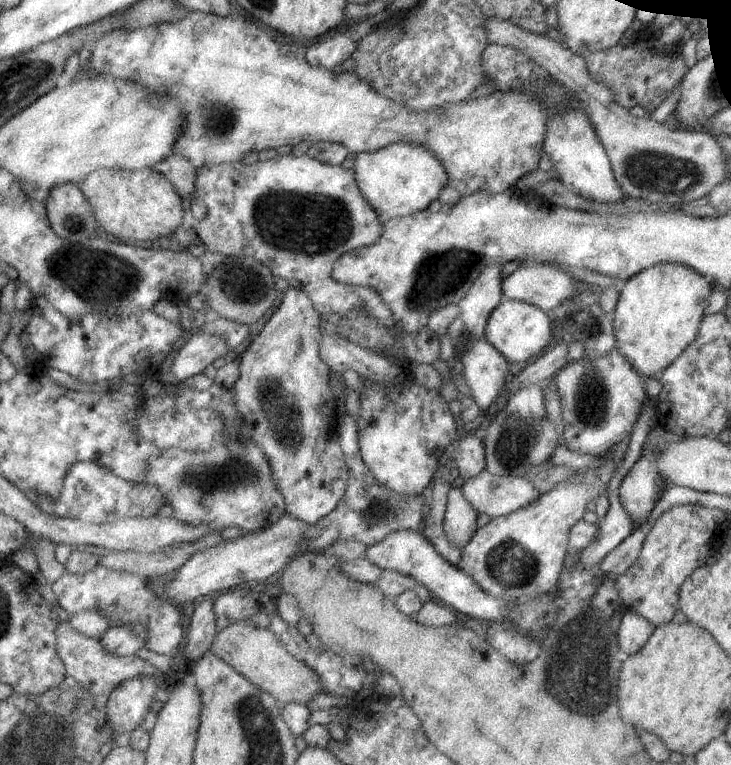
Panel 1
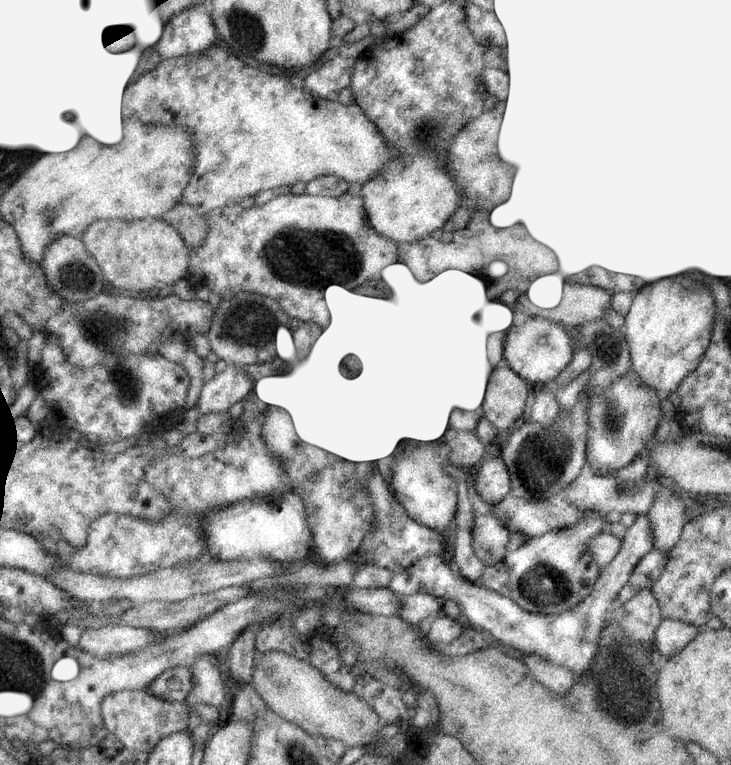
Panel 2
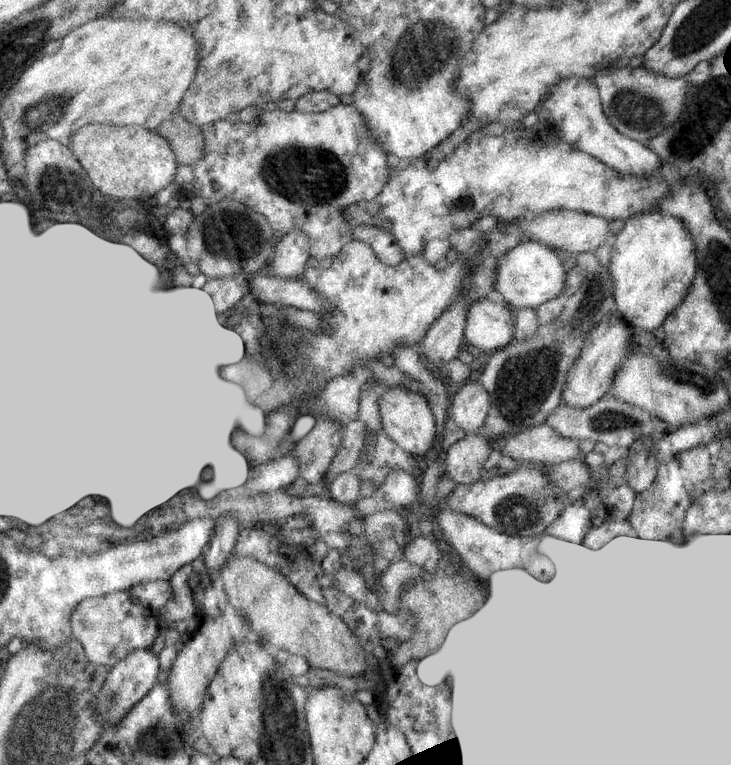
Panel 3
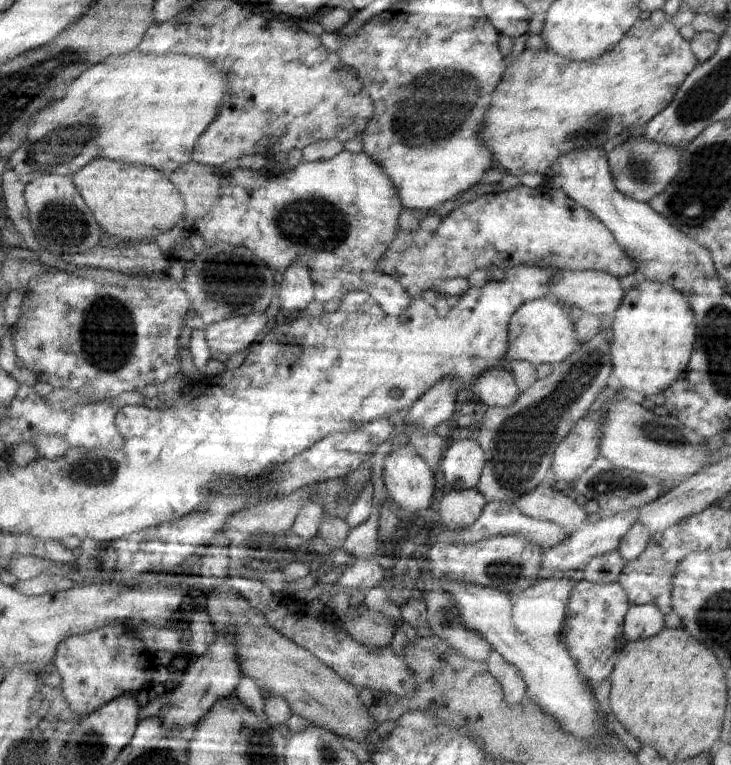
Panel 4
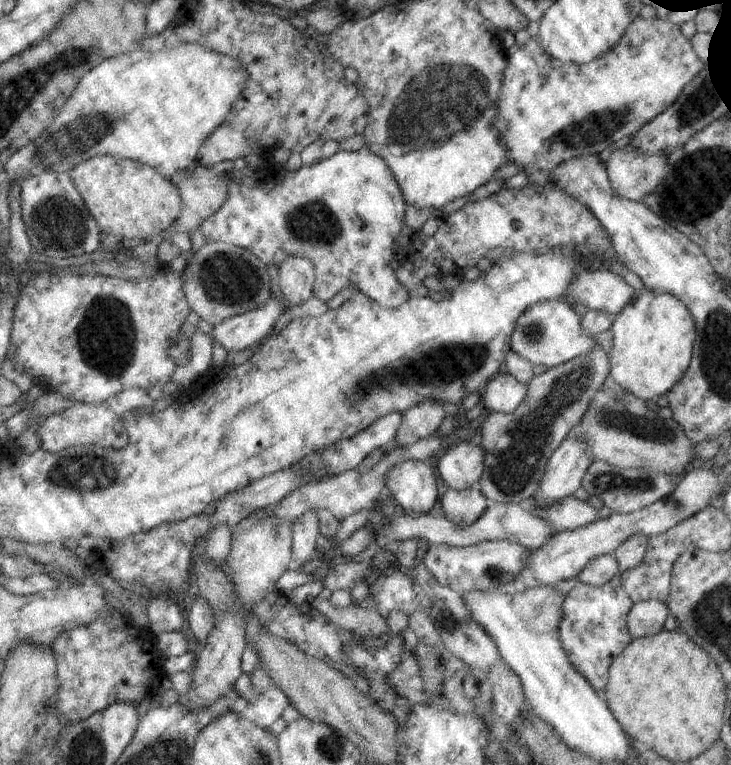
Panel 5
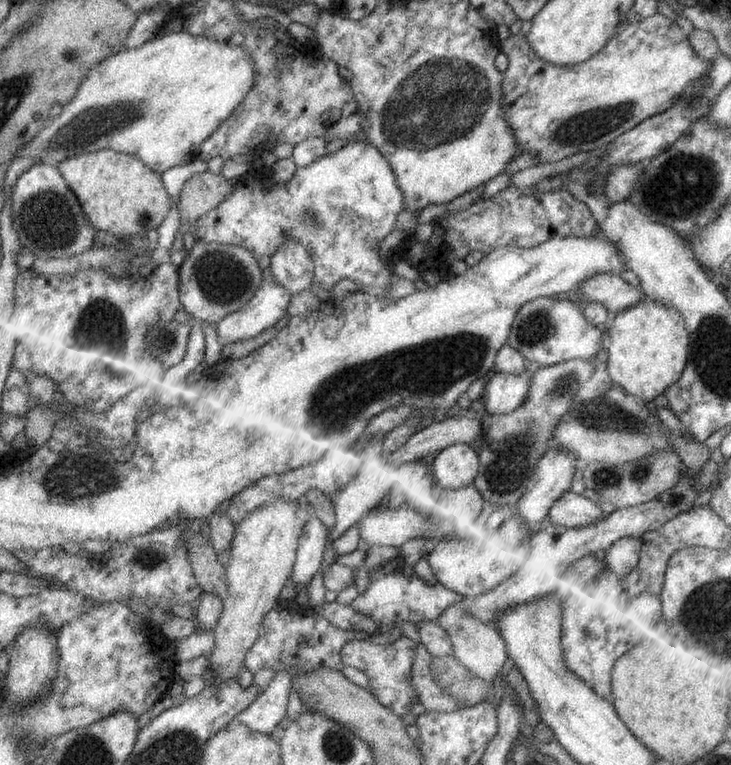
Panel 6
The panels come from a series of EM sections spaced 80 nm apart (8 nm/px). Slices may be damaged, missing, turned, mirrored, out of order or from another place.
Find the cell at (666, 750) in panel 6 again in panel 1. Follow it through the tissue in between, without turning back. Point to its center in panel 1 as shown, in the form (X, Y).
(680, 686)

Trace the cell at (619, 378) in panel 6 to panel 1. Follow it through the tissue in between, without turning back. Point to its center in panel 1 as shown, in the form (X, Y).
(659, 310)

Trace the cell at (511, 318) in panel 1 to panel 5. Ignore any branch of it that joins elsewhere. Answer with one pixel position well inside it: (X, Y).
(548, 333)

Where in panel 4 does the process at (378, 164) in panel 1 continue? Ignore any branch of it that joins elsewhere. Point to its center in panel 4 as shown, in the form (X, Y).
(429, 65)

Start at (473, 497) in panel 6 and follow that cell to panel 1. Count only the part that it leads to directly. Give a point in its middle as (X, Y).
(460, 525)

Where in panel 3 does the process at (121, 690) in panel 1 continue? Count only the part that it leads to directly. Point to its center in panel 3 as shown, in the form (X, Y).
(130, 680)

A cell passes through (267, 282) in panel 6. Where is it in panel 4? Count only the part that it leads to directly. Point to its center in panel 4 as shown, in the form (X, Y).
(238, 334)

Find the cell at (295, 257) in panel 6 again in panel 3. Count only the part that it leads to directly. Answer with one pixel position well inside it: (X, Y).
(292, 254)

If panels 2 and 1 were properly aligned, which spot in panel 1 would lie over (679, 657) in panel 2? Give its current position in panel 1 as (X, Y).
(639, 649)

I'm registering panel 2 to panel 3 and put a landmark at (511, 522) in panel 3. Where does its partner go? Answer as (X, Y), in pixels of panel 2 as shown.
(537, 598)

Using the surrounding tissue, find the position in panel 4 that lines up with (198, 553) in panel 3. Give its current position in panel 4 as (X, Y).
(188, 596)

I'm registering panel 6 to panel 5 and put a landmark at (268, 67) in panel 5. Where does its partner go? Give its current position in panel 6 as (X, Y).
(263, 64)

